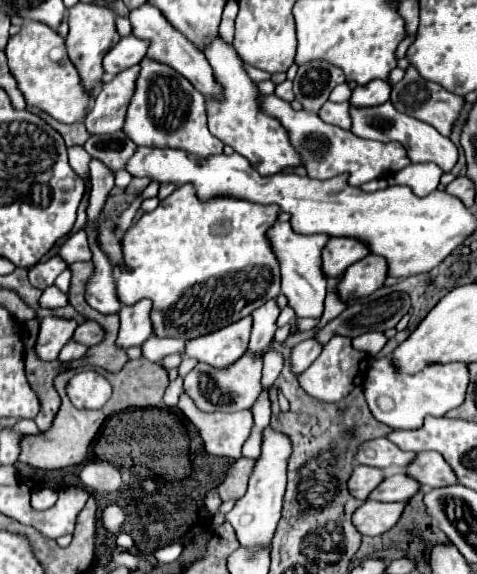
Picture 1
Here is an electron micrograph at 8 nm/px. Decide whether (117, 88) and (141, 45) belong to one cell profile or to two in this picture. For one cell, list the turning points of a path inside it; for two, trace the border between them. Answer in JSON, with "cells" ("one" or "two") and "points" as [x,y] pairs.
{"cells":"two","points":[[105,80],[109,81],[117,76],[117,74],[133,66],[140,65]]}

